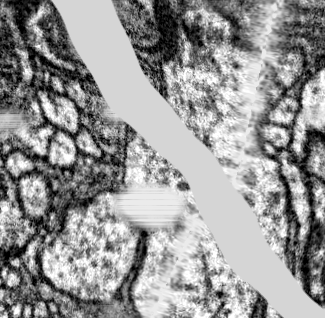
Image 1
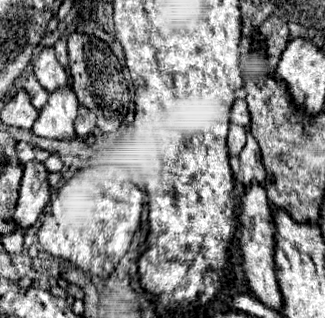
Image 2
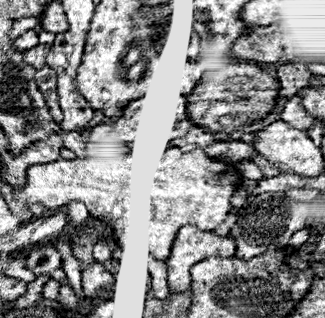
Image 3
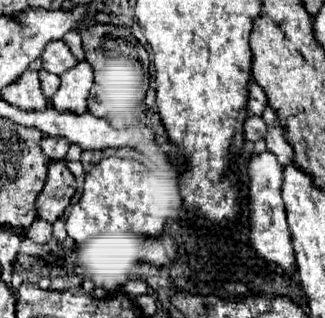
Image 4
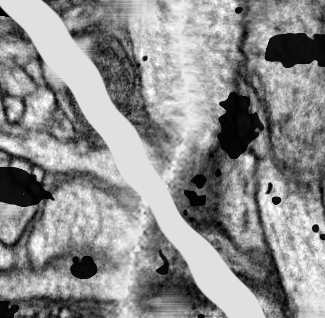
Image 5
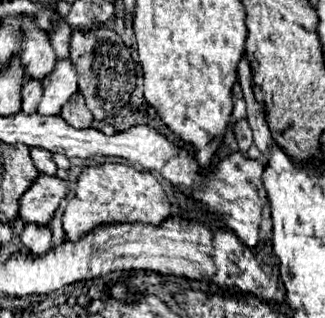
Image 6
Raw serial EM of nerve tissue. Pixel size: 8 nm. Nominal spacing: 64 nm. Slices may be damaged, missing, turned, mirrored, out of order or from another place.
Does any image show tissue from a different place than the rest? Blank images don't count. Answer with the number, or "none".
3

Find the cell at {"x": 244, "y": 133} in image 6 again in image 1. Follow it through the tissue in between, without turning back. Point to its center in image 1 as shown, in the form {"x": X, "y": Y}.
{"x": 279, "y": 137}

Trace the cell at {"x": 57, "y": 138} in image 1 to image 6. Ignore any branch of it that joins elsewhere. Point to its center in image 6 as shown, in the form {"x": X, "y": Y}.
{"x": 63, "y": 84}

